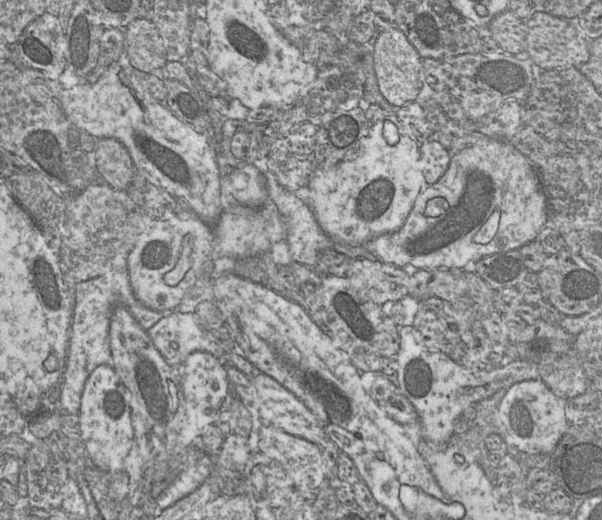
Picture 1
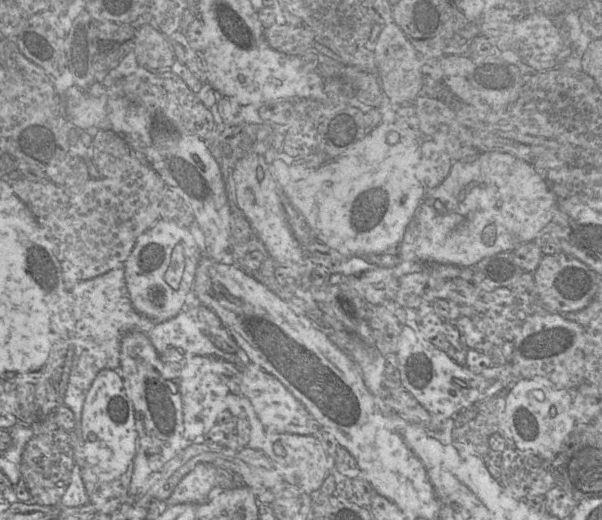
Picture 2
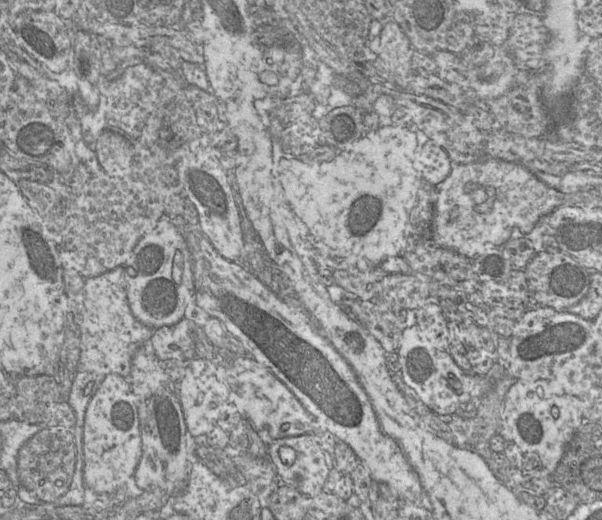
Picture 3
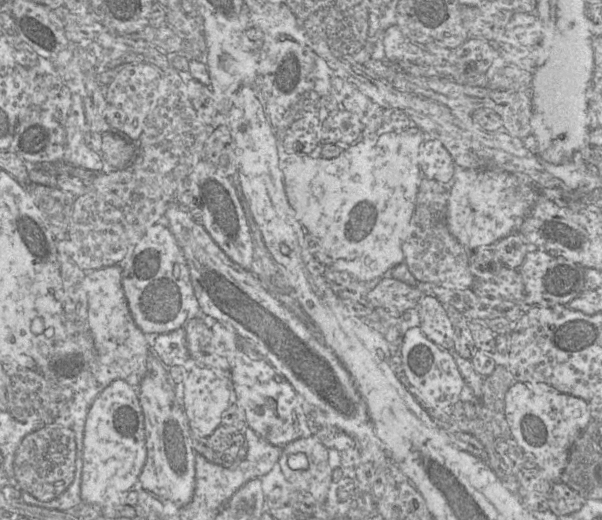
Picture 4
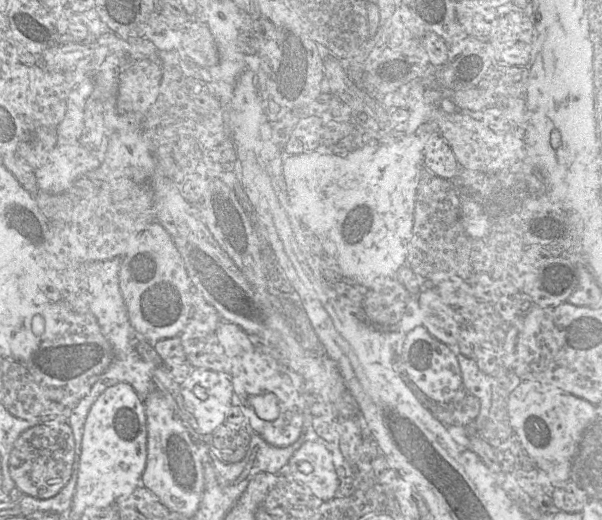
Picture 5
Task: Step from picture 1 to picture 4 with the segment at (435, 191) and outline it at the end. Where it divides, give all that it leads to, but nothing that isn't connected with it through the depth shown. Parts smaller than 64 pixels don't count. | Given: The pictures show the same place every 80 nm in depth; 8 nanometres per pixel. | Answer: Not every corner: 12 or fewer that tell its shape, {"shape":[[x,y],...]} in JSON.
{"shape":[[457,169],[450,233],[470,252],[522,224],[537,190],[498,170]]}

